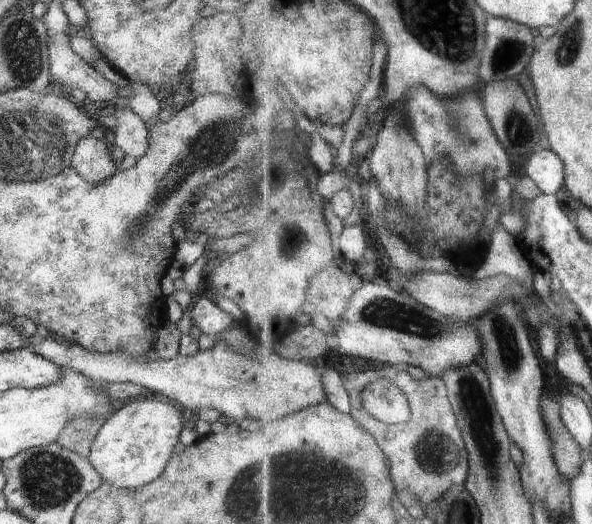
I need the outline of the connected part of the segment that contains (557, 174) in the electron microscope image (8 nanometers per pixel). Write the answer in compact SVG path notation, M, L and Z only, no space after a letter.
M538 150L532 154L526 164L526 173L529 177L539 183L542 191L545 194L556 194L561 191L563 185L565 185L565 163L563 159L555 153L555 151L543 151Z

